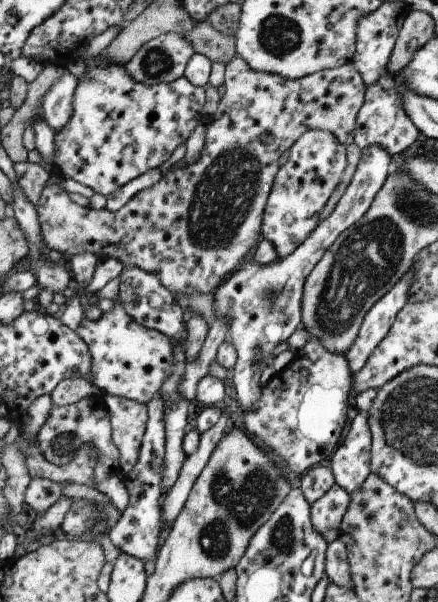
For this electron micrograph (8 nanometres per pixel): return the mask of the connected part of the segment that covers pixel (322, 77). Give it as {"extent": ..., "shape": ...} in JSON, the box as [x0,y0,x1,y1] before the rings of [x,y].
{"extent":[37,54,366,295],"shape":[[[238,54],[230,58],[230,61],[226,62],[224,68],[224,93],[220,97],[218,105],[216,105],[216,111],[206,119],[206,131],[204,135],[204,145],[202,145],[202,151],[200,151],[200,157],[198,161],[194,163],[188,163],[184,167],[178,167],[178,169],[167,169],[161,174],[161,178],[155,183],[150,185],[146,189],[142,189],[131,197],[118,211],[106,211],[104,208],[100,210],[91,209],[89,206],[81,207],[76,203],[73,203],[68,198],[67,193],[57,185],[51,185],[50,187],[44,186],[42,193],[40,193],[40,199],[38,200],[37,218],[39,219],[39,228],[43,243],[48,249],[54,249],[65,257],[71,257],[73,255],[80,255],[80,253],[93,253],[98,259],[113,257],[118,259],[124,267],[137,267],[146,273],[153,273],[157,275],[159,282],[172,293],[180,293],[180,295],[194,295],[194,293],[213,293],[214,289],[218,287],[231,273],[234,273],[234,269],[241,264],[241,262],[247,259],[255,245],[259,242],[261,237],[261,219],[262,212],[264,211],[265,201],[268,197],[270,187],[274,181],[274,176],[280,167],[278,167],[278,157],[282,152],[286,151],[291,145],[294,145],[294,141],[310,130],[322,130],[326,133],[332,133],[338,143],[342,145],[349,145],[353,142],[353,133],[355,126],[355,119],[363,102],[363,95],[366,86],[362,83],[362,78],[358,75],[358,71],[354,69],[351,62],[344,65],[332,68],[319,70],[316,73],[301,77],[300,79],[287,80],[282,79],[279,75],[271,73],[264,73],[258,71],[252,71],[245,61],[242,61]]]}

